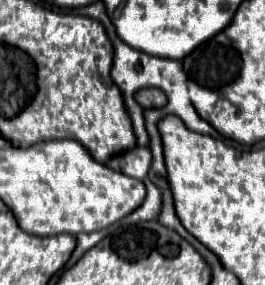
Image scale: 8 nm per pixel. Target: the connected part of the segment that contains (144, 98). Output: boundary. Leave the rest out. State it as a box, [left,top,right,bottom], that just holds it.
[134,88,166,108]

